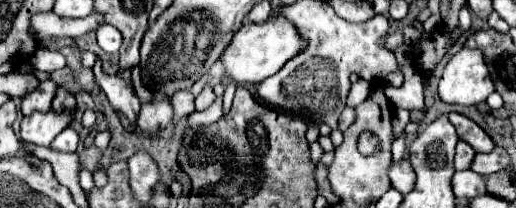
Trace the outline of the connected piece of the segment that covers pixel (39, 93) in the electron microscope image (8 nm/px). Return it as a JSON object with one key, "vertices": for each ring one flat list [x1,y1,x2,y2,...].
{"vertices":[[46,80,46,82,40,82,40,86,30,92,24,100,22,100,22,112,24,116,28,114,34,114,34,112,48,112,50,110,50,104,56,96,56,90,58,90,58,84,52,82,52,80]]}

